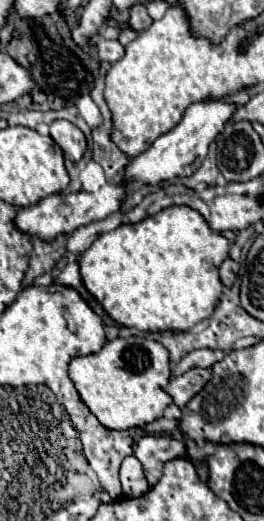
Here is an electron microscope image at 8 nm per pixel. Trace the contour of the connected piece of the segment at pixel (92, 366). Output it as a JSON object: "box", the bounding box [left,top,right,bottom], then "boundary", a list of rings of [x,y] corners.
{"box":[69,335,173,431],"boundary":[[[133,335],[127,339],[107,341],[99,353],[75,357],[69,363],[69,377],[75,383],[85,405],[99,419],[99,423],[105,425],[107,429],[123,431],[123,429],[145,427],[147,423],[153,423],[155,419],[163,417],[165,407],[173,403],[173,399],[165,393],[165,387],[167,387],[171,376],[170,364],[169,351],[161,343],[157,343],[149,337],[143,337],[143,335]]]}

